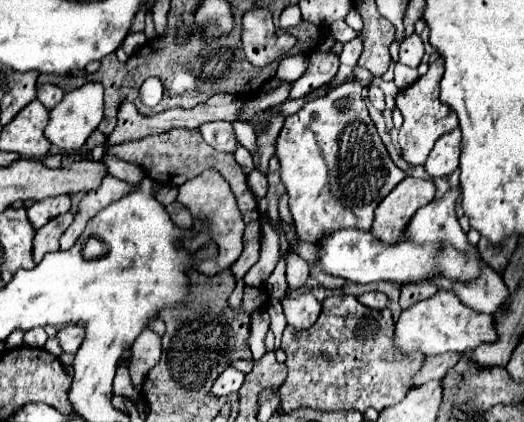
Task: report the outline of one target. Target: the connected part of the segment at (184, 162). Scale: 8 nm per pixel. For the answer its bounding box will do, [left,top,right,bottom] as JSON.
[109,130,261,280]

